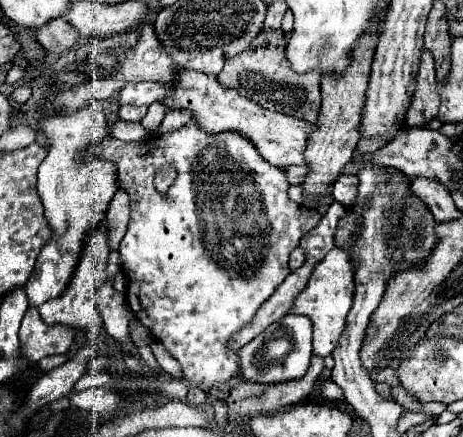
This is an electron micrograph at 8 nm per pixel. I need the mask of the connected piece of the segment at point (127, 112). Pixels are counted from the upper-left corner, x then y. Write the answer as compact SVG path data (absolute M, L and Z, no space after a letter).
M129 105L129 107L121 107L119 109L119 117L123 121L141 121L145 117L145 113L147 113L147 107L145 105L141 105L141 107Z

